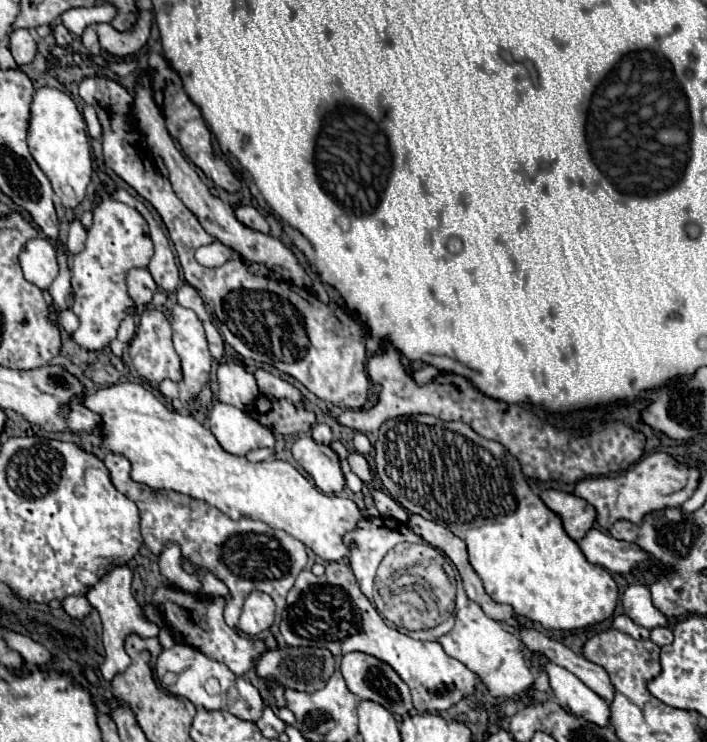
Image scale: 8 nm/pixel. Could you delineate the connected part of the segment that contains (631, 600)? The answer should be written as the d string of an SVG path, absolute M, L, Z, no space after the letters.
M633 583L625 589L623 593L623 611L627 617L633 619L633 623L637 623L639 627L645 629L655 629L655 627L669 627L671 621L659 611L655 609L655 605L651 603L651 593L649 587L643 583Z

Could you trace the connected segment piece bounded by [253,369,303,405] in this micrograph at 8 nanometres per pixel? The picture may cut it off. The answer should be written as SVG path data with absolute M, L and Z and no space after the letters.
M257 369L253 375L255 375L259 391L267 399L287 399L287 401L291 401L295 405L299 405L303 401L303 393L297 387L293 387L291 383L283 381L281 377L271 375L271 373L263 371L263 369Z

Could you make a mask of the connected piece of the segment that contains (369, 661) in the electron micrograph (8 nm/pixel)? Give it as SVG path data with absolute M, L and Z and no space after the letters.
M347 653L343 655L341 659L341 673L347 681L347 687L353 695L357 695L359 699L371 699L379 705L383 705L385 709L389 709L391 713L397 713L397 715L407 715L411 713L413 709L413 703L411 703L411 693L409 693L409 687L405 685L405 681L395 673L395 669L391 665L387 665L385 661L373 657L373 655L367 655L367 653Z

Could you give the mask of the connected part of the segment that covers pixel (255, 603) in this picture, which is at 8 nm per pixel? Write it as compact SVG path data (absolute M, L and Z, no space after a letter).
M251 591L243 603L243 611L241 611L237 627L245 635L255 637L263 633L265 629L269 629L269 625L273 623L273 617L275 617L273 599L263 591Z

